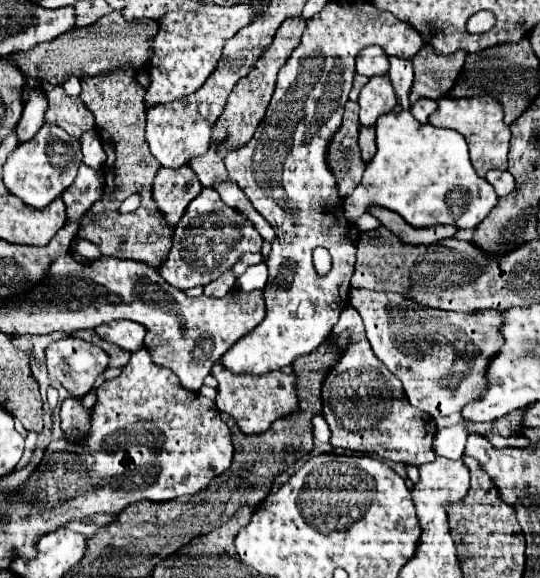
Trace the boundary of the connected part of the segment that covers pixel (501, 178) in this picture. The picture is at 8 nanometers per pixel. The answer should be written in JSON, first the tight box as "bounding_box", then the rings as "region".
{"bounding_box":[486,170,514,196],"region":[[[490,170],[486,174],[486,180],[494,186],[498,196],[506,196],[514,188],[514,178],[512,178],[512,174],[508,170],[502,170],[502,172],[500,170]]]}

